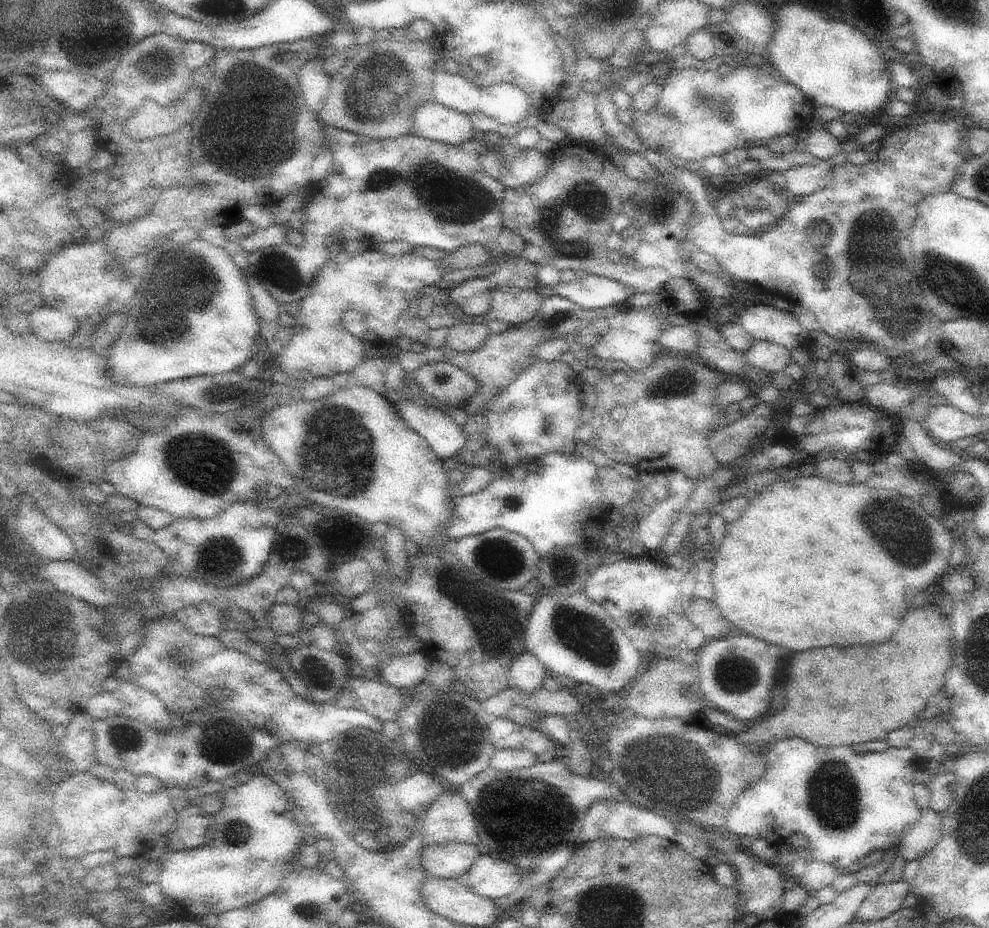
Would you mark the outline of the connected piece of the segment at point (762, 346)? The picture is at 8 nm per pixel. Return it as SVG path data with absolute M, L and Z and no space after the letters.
M754 341L752 346L747 350L746 356L750 365L773 375L776 373L784 373L788 365L794 362L787 348L772 341Z

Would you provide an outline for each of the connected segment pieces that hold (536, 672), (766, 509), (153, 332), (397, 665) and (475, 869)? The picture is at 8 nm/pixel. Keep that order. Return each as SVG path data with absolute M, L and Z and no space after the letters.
M526 650L514 659L509 668L509 686L529 693L542 688L547 668L534 654Z
M812 475L793 481L776 480L756 495L750 496L745 513L733 523L725 523L725 532L717 538L711 554L715 562L713 585L715 603L722 614L735 626L735 631L757 636L762 640L786 648L786 652L799 653L820 646L856 646L870 644L878 646L888 642L900 628L904 615L914 604L918 592L932 590L938 586L940 577L950 570L950 556L957 535L932 515L925 502L914 502L892 489L873 489L862 483L840 484Z
M168 238L163 241L162 244L154 246L147 254L144 280L142 280L142 284L139 285L139 289L136 289L136 296L130 304L128 322L107 356L109 375L118 385L156 387L168 381L185 379L196 375L204 376L231 373L244 366L244 364L248 362L248 359L252 358L252 356L258 352L254 340L259 334L260 317L253 306L253 296L246 282L243 270L236 266L236 263L232 260L232 257L228 254L226 249L213 245L205 239L198 238L190 242L190 244L179 244Z
M420 650L392 657L378 672L384 682L407 691L427 677L430 665L431 660Z
M485 854L480 855L465 876L472 892L497 901L512 894L523 882L525 874L516 865Z

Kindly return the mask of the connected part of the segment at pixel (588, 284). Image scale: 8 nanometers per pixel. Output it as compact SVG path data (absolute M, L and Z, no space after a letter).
M590 273L581 274L567 283L560 281L552 288L556 295L578 303L587 313L614 304L624 307L627 305L627 299L636 294L634 289L611 278Z

